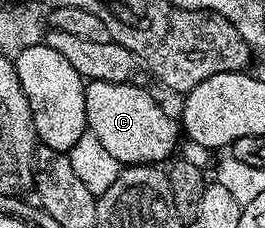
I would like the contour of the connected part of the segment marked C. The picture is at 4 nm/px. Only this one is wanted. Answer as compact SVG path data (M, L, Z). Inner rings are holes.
M88 81L84 86L84 94L87 130L94 134L110 155L120 161L121 166L164 163L173 156L171 153L176 149L176 133L178 137L178 125L173 114L171 117L136 83L123 85L109 81Z

